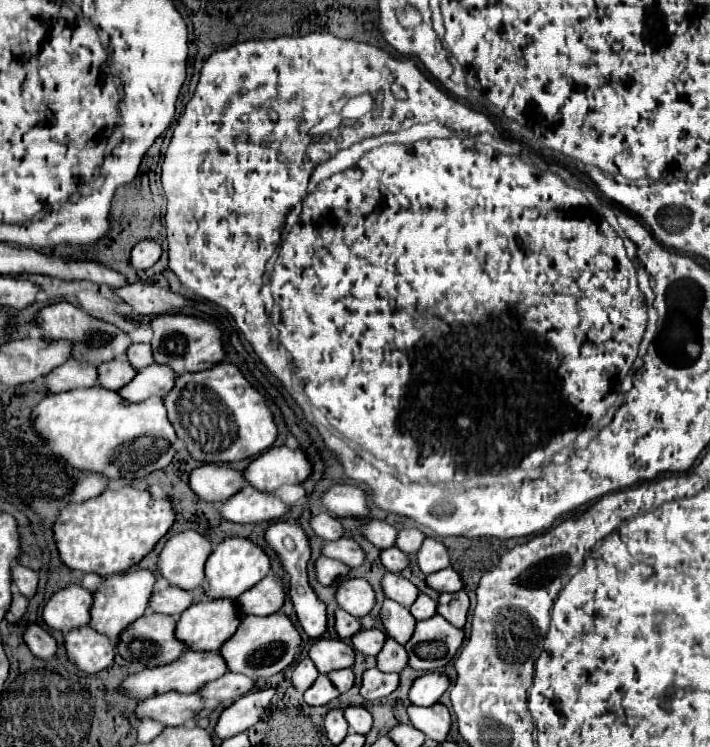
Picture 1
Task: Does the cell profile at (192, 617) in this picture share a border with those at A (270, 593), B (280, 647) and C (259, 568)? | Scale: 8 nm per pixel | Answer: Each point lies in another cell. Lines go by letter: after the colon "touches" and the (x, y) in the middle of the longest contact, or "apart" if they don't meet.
A: touches (237, 610)
B: touches (232, 635)
C: touches (221, 600)

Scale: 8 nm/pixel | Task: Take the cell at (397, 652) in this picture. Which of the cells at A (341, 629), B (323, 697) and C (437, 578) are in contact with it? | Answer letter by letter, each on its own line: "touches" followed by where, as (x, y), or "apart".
A: apart
B: apart
C: apart

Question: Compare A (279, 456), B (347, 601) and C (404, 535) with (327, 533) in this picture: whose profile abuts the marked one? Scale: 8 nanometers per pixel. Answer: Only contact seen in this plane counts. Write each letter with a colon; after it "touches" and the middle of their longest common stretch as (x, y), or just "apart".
A: apart
B: apart
C: apart

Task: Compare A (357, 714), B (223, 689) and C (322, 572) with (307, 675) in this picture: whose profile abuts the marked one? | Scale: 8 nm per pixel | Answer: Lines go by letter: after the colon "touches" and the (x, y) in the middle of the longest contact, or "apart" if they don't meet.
A: apart
B: apart
C: apart

